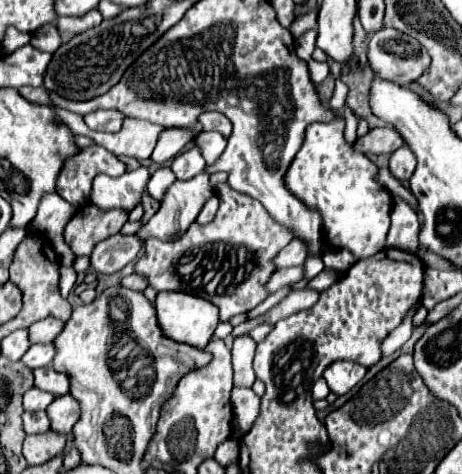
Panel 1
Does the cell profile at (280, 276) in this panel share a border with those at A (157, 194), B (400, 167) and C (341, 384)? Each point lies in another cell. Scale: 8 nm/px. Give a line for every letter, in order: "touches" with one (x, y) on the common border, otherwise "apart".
A: apart
B: apart
C: apart

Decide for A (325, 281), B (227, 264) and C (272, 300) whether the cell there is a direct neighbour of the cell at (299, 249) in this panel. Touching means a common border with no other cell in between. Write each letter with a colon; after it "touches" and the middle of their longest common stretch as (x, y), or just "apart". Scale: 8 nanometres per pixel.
A: apart
B: touches (279, 251)
C: apart

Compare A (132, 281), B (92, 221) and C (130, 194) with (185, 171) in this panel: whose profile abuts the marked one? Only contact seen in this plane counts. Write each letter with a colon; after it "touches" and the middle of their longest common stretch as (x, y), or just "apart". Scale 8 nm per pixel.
A: apart
B: apart
C: apart

